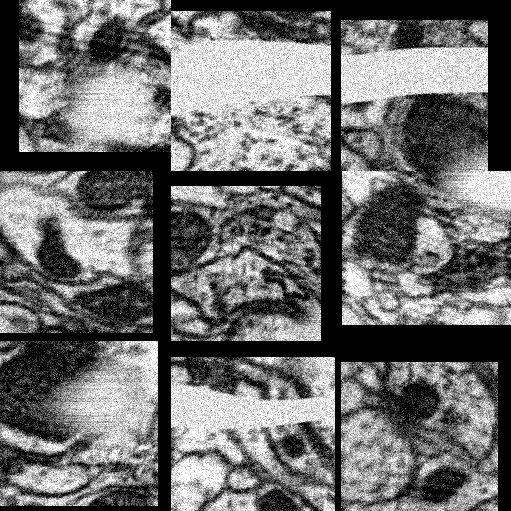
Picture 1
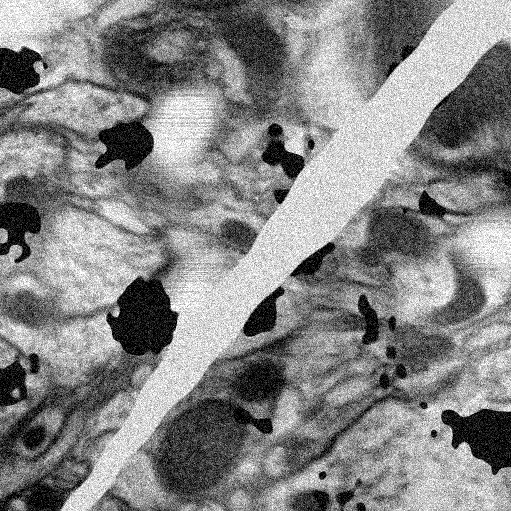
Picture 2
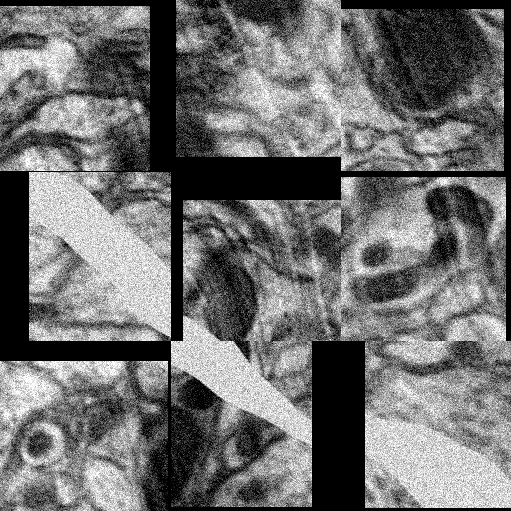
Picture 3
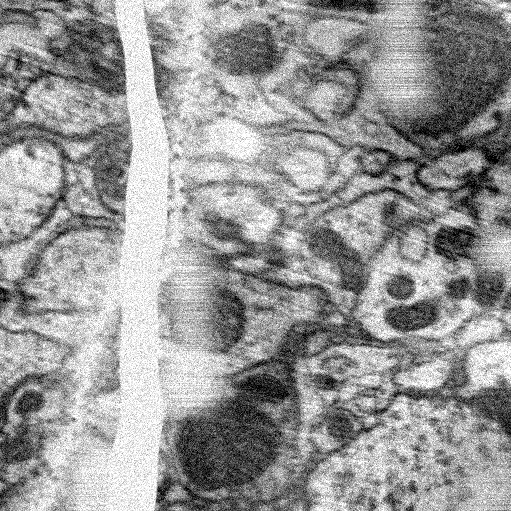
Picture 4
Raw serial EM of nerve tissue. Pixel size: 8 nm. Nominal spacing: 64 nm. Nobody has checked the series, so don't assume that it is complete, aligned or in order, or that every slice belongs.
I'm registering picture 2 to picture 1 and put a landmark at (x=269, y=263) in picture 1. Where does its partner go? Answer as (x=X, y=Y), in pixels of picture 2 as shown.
(x=41, y=93)

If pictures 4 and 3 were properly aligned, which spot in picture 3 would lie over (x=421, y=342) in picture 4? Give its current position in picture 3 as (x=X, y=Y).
(x=383, y=317)

